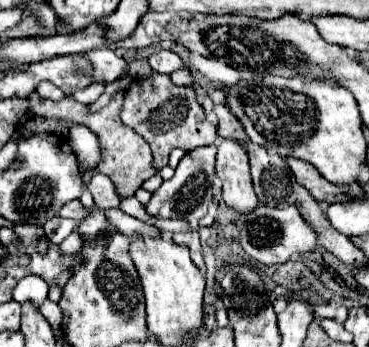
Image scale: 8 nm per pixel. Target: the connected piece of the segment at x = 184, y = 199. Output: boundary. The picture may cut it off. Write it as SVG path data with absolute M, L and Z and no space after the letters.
M203 146L187 152L183 160L179 162L179 168L175 168L175 176L171 180L165 180L157 192L153 192L151 200L145 204L147 214L155 218L185 218L191 226L197 226L197 222L207 214L207 206L213 198L213 178L215 178L215 146Z

